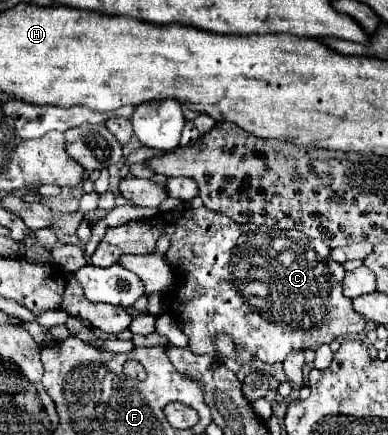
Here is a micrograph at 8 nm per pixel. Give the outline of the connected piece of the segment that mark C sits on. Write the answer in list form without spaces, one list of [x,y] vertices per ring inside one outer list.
[[[180,207],[180,209],[174,209],[174,211],[160,211],[152,219],[138,219],[138,221],[128,221],[128,223],[124,223],[120,227],[108,227],[104,239],[100,241],[100,245],[96,247],[96,251],[92,255],[92,265],[98,265],[98,267],[114,265],[120,259],[120,255],[124,255],[124,253],[132,253],[132,255],[154,253],[156,251],[156,241],[162,235],[166,235],[170,239],[170,247],[168,247],[164,257],[170,263],[170,267],[174,269],[174,273],[176,273],[174,287],[164,293],[166,295],[166,299],[164,299],[166,311],[178,321],[178,325],[184,331],[184,335],[190,339],[190,351],[194,351],[196,355],[218,355],[216,349],[212,347],[212,339],[214,339],[214,335],[224,333],[224,335],[230,335],[236,345],[242,345],[246,351],[250,351],[256,359],[260,359],[264,363],[282,363],[286,359],[286,355],[290,351],[294,351],[294,349],[302,349],[302,351],[304,349],[318,349],[320,345],[332,343],[336,337],[342,337],[346,333],[360,333],[360,331],[364,331],[366,319],[362,315],[358,315],[352,309],[352,301],[342,295],[342,279],[344,279],[346,271],[344,271],[344,267],[340,263],[330,259],[330,249],[320,239],[310,239],[310,237],[300,235],[296,231],[270,231],[268,227],[264,229],[264,227],[254,227],[254,225],[238,225],[238,223],[230,221],[226,215],[212,213],[206,207],[200,207],[200,209]]]

